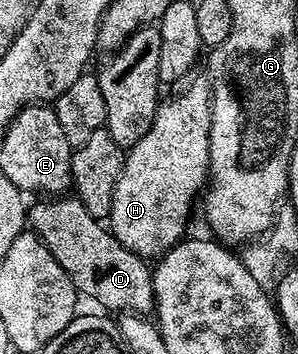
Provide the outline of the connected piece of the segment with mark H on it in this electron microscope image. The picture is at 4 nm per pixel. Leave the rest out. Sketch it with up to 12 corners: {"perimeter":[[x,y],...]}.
{"perimeter":[[211,88],[160,102],[126,152],[109,230],[140,257],[184,238],[209,179]]}

